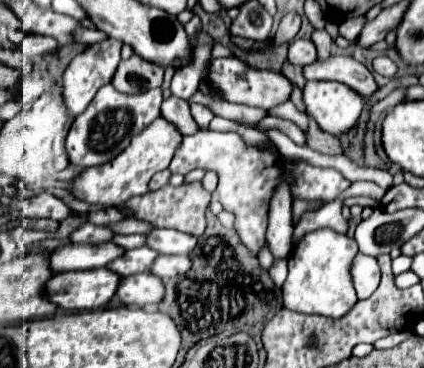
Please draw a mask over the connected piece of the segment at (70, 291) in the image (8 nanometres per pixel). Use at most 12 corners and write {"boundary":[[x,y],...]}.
{"boundary":[[107,268],[57,274],[45,298],[61,310],[93,310],[117,292]]}

